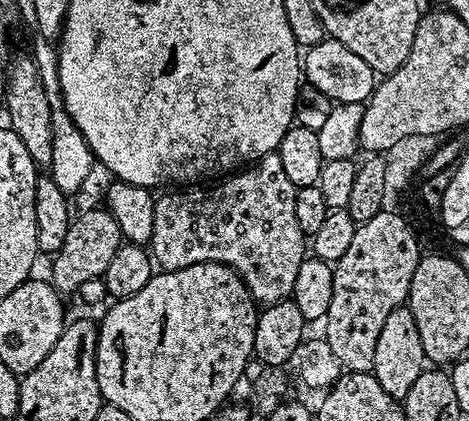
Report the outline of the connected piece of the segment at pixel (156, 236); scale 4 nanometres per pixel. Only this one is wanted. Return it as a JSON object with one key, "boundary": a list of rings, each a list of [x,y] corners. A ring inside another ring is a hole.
{"boundary":[[[278,151],[265,154],[244,167],[238,175],[228,175],[219,183],[223,182],[208,196],[203,192],[191,192],[195,190],[167,190],[154,197],[153,232],[149,241],[154,263],[165,272],[205,262],[224,264],[234,268],[235,273],[243,279],[256,305],[266,306],[288,299],[297,282],[297,270],[301,270],[301,262],[305,259],[305,237],[301,226],[297,226],[297,214],[293,214],[295,187],[281,166]]]}

